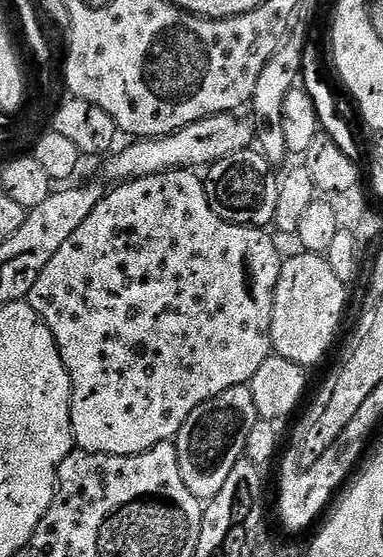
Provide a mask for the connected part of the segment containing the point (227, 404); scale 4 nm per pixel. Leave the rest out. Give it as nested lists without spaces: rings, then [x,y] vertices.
[[[249,384],[220,391],[220,395],[200,403],[200,407],[196,407],[188,419],[184,419],[176,438],[180,475],[188,491],[192,491],[199,501],[209,502],[220,491],[220,487],[224,487],[224,479],[228,479],[232,467],[236,467],[243,456],[246,433],[257,420],[259,415],[256,403],[252,403]]]

